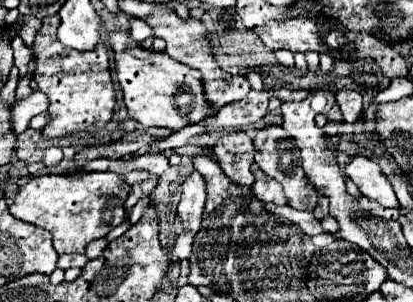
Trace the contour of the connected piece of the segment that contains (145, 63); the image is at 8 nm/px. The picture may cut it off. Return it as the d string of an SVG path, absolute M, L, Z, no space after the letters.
M111 33L109 39L115 51L115 69L119 85L123 89L123 101L129 115L143 127L163 127L169 131L179 131L217 113L205 97L201 73L197 69L171 59L167 53L141 49L129 33Z

